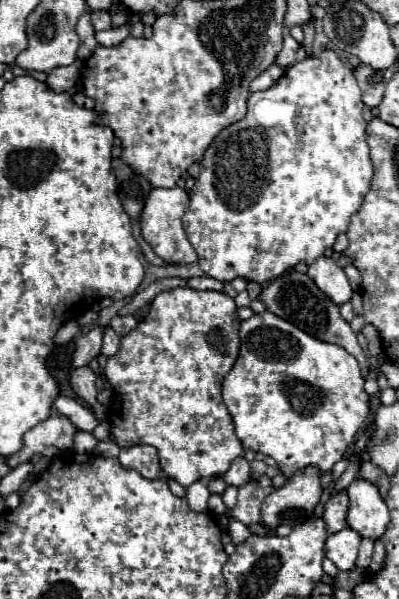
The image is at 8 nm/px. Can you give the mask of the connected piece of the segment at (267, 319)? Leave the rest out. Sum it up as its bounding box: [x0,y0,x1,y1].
[223,310,369,478]

